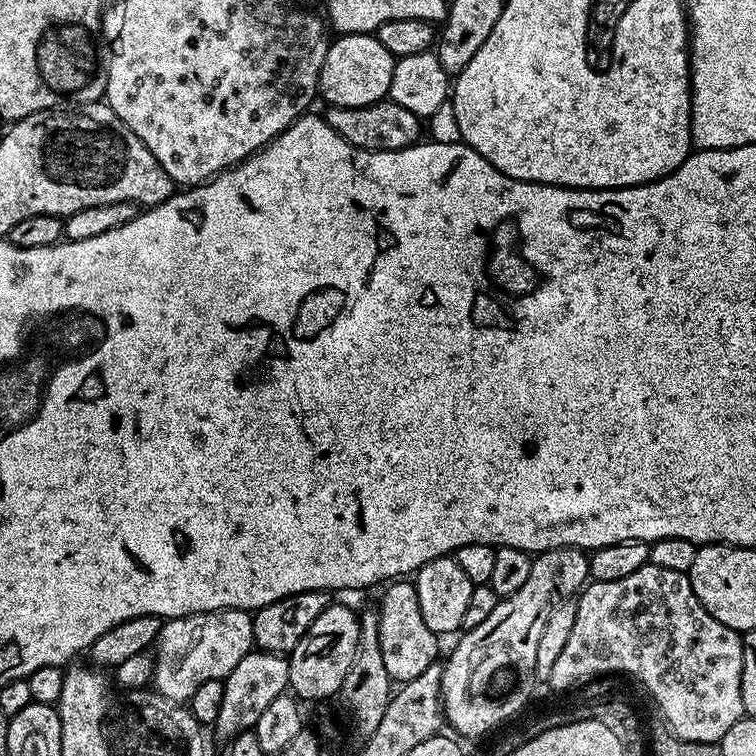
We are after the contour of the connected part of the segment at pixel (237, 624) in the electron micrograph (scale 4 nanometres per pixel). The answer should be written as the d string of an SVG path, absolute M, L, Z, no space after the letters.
M221 608L219 612L199 612L193 616L179 616L176 620L167 621L160 629L159 636L156 637L154 643L154 663L152 666L152 683L151 687L155 691L160 692L166 698L177 702L187 702L192 699L194 690L198 690L198 686L202 686L202 682L210 682L211 680L222 680L230 674L230 670L234 670L234 666L238 666L238 662L242 662L242 658L246 658L246 654L253 651L254 645L254 626L252 625L253 613L243 612L240 608Z

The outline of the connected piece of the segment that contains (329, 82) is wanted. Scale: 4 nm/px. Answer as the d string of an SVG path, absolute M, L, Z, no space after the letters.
M354 32L337 35L328 45L326 62L322 62L319 95L325 96L333 108L377 104L388 95L396 61L397 57L392 56L386 46L382 46L375 34Z

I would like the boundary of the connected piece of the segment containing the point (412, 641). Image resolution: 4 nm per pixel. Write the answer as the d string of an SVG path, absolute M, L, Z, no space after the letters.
M400 578L383 589L378 611L378 646L382 646L382 663L393 682L407 682L418 678L430 665L437 663L440 652L437 633L426 626L422 610L418 607L418 590L415 583Z

